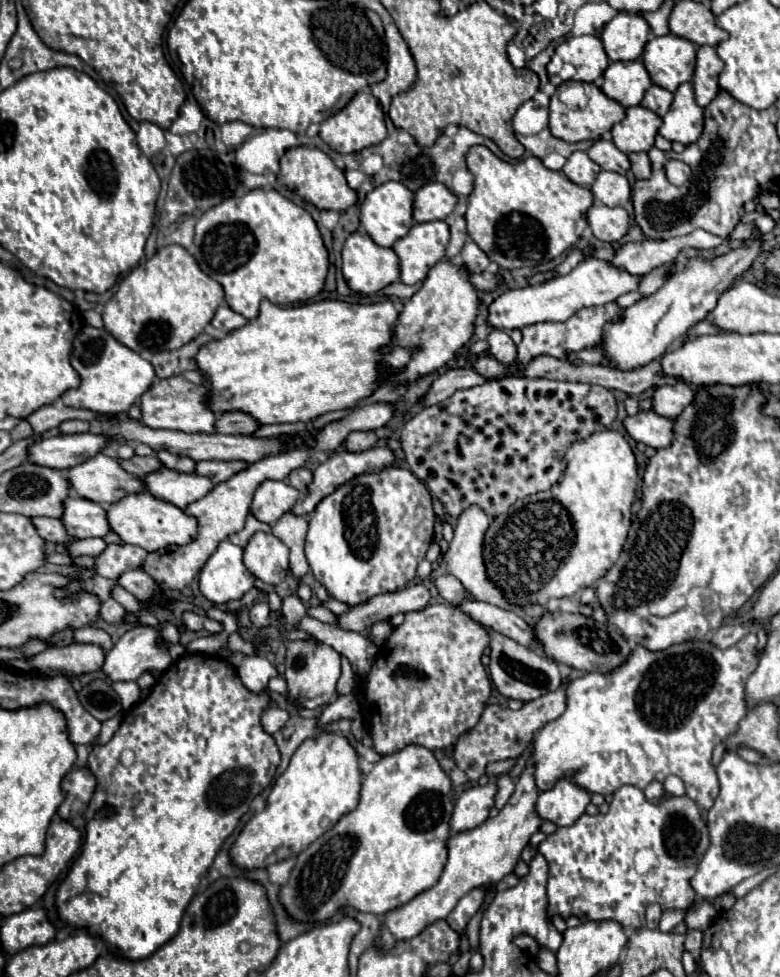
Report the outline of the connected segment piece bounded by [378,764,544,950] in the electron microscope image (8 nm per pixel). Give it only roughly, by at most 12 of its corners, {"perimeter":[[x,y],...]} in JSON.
{"perimeter":[[534,764],[496,818],[448,838],[438,884],[388,912],[384,950],[512,874],[536,812]]}

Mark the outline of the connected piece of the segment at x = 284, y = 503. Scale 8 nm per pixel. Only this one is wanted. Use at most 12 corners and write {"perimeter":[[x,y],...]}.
{"perimeter":[[266,480],[254,494],[252,514],[272,524],[294,506],[290,484]]}

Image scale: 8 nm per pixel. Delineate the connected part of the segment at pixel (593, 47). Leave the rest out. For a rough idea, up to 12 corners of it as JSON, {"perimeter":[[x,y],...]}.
{"perimeter":[[572,36],[546,68],[554,86],[594,82],[608,68],[596,36]]}

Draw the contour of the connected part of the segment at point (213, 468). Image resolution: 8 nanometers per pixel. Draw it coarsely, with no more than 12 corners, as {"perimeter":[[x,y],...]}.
{"perimeter":[[196,462],[194,474],[214,484],[228,480],[246,462]]}

